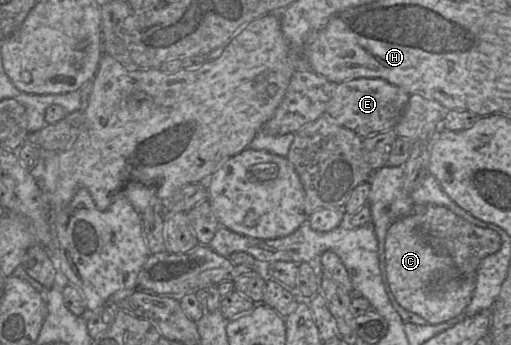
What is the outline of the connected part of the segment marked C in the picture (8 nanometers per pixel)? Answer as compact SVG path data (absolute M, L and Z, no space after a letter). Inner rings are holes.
M409 215L395 221L387 230L385 238L385 266L390 289L397 302L407 311L436 325L460 315L471 302L476 288L475 277L461 277L447 254L438 253L419 231L418 217ZM444 269L450 277L442 286L430 287L432 274Z

